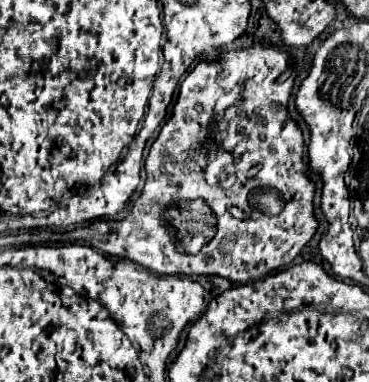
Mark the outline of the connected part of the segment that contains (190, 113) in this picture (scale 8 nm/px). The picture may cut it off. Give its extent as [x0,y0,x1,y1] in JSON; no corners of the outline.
[53,44,319,284]

